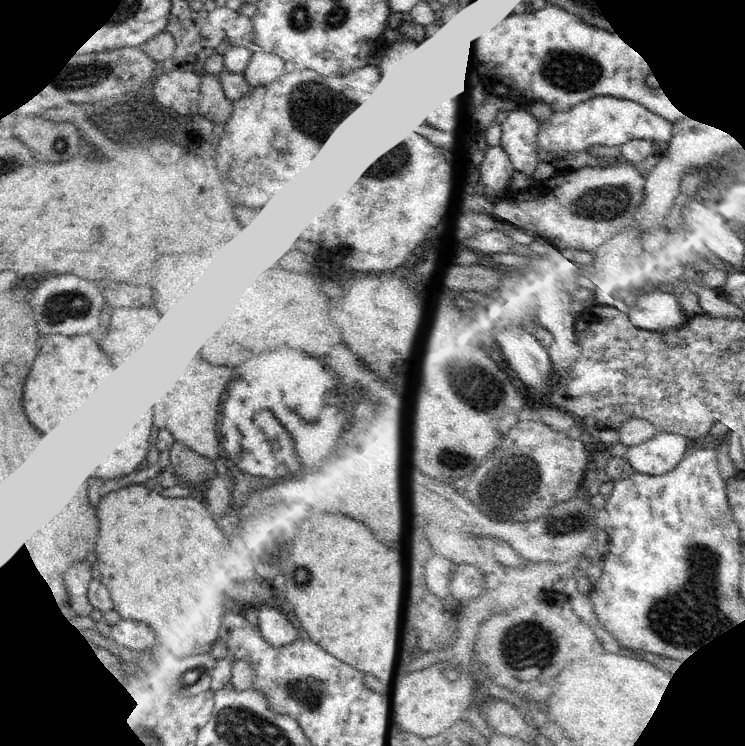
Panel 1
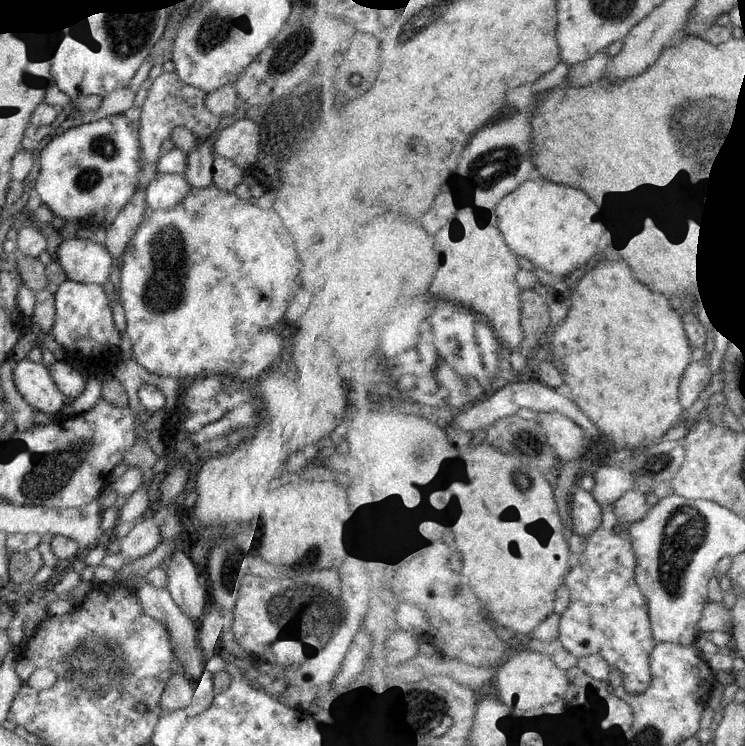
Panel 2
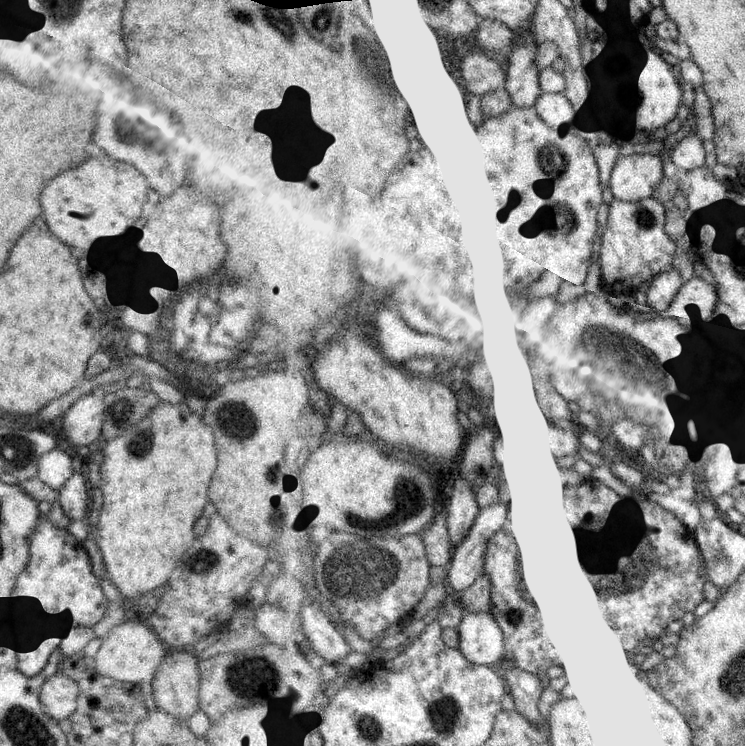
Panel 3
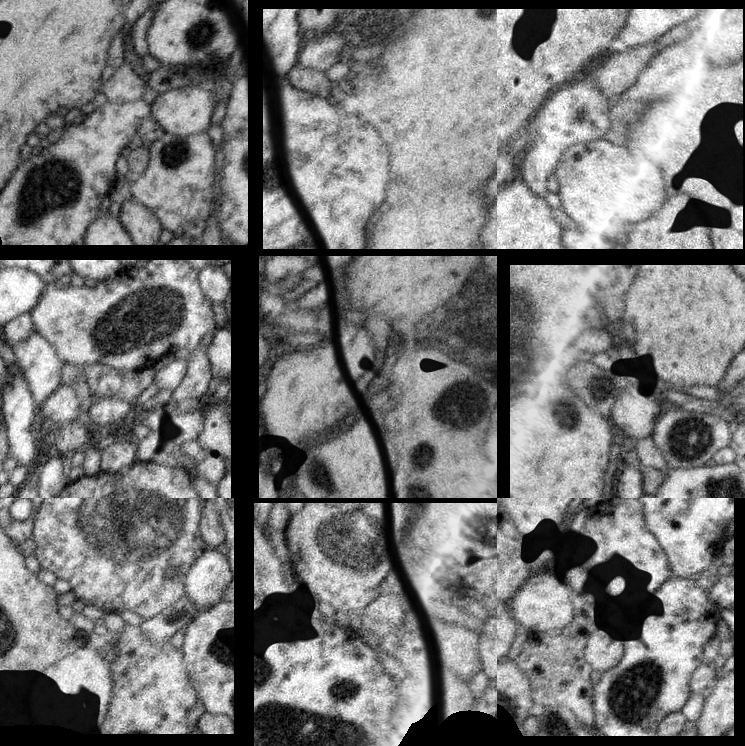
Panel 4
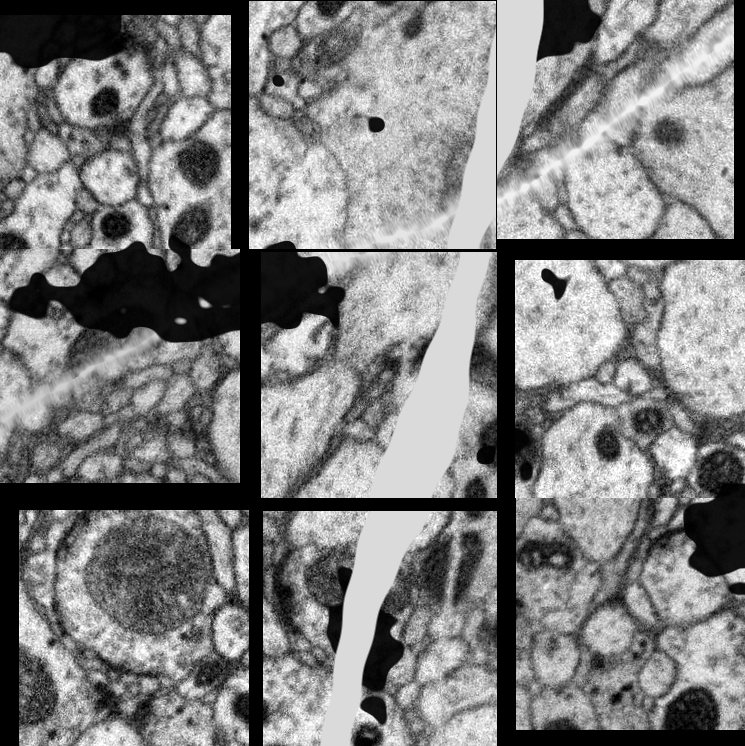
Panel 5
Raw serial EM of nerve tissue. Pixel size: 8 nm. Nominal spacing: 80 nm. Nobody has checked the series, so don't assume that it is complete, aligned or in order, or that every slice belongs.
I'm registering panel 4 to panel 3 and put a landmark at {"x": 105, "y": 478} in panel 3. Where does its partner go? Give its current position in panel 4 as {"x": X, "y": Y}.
{"x": 601, "y": 460}

